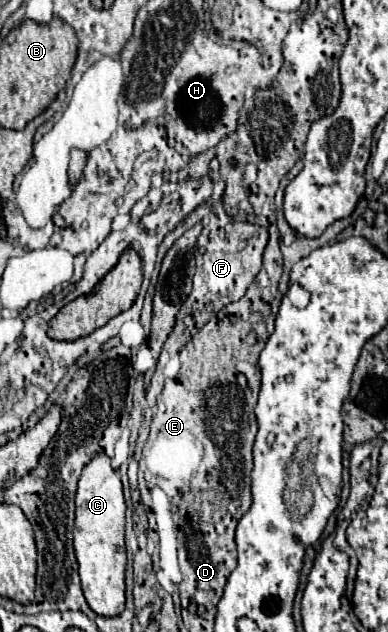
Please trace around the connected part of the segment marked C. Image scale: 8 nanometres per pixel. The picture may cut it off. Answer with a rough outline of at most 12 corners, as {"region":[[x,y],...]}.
{"region":[[108,456],[84,466],[73,545],[98,616],[126,603],[126,503]]}

